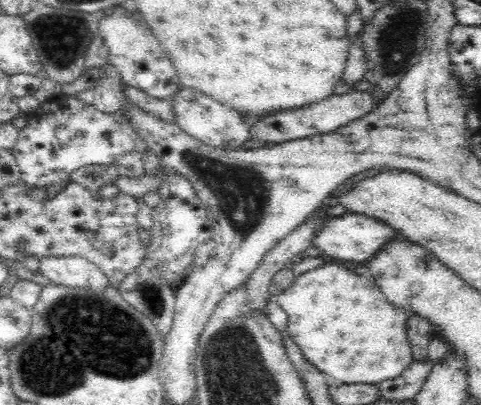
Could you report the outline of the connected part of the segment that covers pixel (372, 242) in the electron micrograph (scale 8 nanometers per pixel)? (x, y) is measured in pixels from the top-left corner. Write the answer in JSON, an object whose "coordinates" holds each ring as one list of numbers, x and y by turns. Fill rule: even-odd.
{"coordinates":[[348,213,343,216,332,217,332,220,324,223,317,232,313,245,322,250,323,256,338,258,338,260,350,260,350,262,364,262,376,256,389,242,399,239,401,234,388,224,360,214]]}

